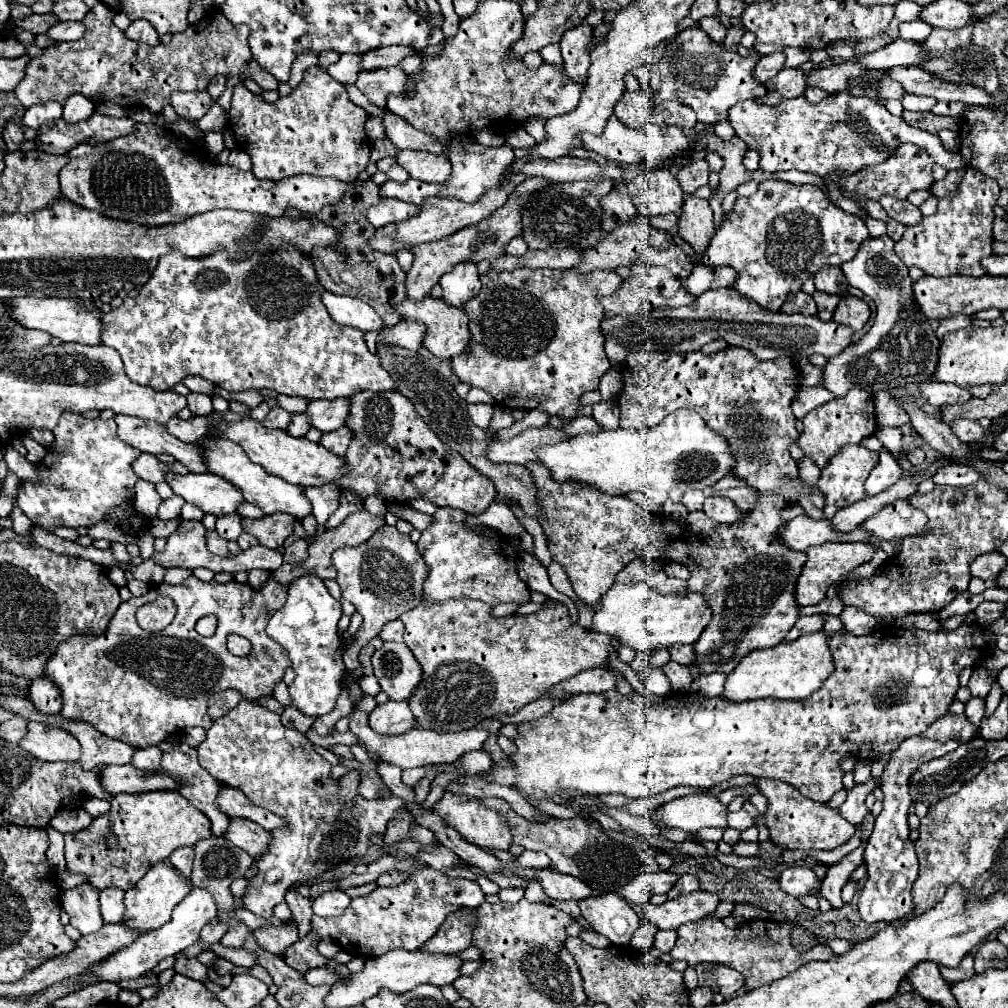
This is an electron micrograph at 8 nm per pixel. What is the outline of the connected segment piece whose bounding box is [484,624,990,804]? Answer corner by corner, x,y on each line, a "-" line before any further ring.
962,624
954,632
894,630
892,626
882,626
868,636
834,634
830,636
830,648
836,670
818,692
796,702
776,698
732,702
722,696
702,698
692,692
672,692
668,696
642,696
638,692
622,696
616,690
606,694
576,694
568,702
560,704
556,712
550,712
540,720
520,724
518,728
514,724
504,726
502,734
518,746
518,752
512,756
516,766
492,766
484,780
514,786
538,798
560,794
560,788
572,788
588,794
646,798
676,786
711,788
735,776
750,774
756,778
778,778
790,782
810,800
824,804
844,788
844,770
840,768
844,758
876,760
878,756
896,750
906,738
924,732
924,728
928,728
932,720
944,716
954,702
960,670
964,666
974,666
980,658
990,654
982,634
968,624

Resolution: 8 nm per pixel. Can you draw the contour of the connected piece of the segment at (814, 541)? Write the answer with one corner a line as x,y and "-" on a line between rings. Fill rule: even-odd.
798,516
786,524
782,530
782,540
792,550
806,550
810,546
820,546
824,542
868,542
870,532
866,528
854,528
852,532
840,532
832,528
830,520
812,520
808,516

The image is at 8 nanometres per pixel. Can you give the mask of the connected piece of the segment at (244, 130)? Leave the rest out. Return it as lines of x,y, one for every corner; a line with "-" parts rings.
312,66
304,72
302,82
276,102
266,102
238,82
232,92
228,128
236,138
236,146
252,158
252,174
260,180
310,174
356,182
370,158
370,140
364,132
366,120
366,110
348,98
346,88
324,68

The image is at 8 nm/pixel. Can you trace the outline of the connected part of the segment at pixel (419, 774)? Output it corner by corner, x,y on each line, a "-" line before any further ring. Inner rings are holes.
412,768
412,770
404,770
402,772
402,782
410,788
414,788
422,778
428,776
428,768

